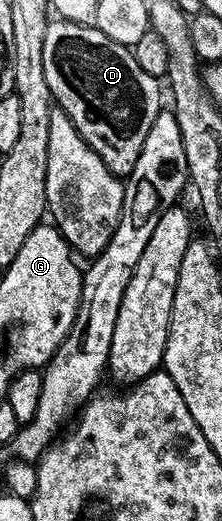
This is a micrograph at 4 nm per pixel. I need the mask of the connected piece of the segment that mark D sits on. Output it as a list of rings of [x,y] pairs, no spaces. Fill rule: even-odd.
[[[53,20],[46,31],[46,40],[42,46],[42,67],[46,70],[46,87],[50,87],[52,100],[66,115],[70,115],[70,123],[86,139],[86,143],[106,163],[114,176],[124,179],[130,171],[134,171],[134,163],[138,163],[138,155],[142,151],[142,143],[146,143],[146,134],[150,131],[150,123],[162,112],[160,105],[160,85],[157,78],[146,75],[142,67],[138,67],[138,59],[134,59],[132,49],[127,45],[115,42],[114,39],[96,28],[95,25],[70,23]]]

